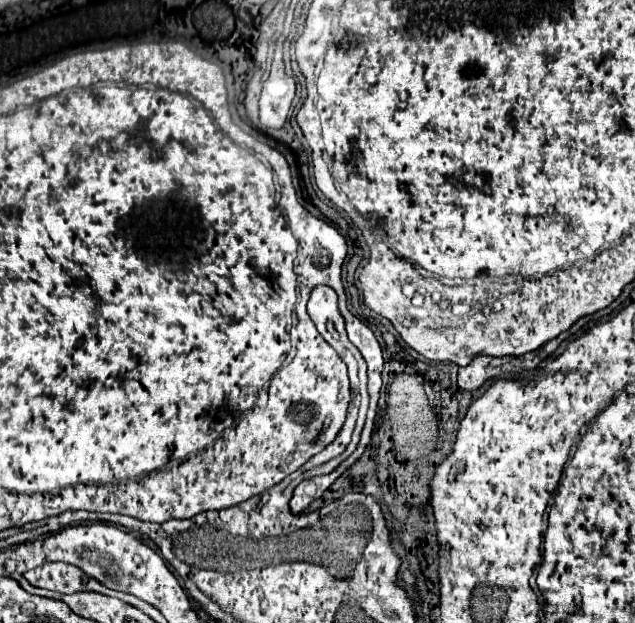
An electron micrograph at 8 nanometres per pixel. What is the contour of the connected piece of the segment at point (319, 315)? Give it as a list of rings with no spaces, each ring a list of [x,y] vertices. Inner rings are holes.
[[[316,286],[312,290],[312,296],[308,300],[308,314],[312,322],[316,324],[316,330],[324,340],[338,352],[338,356],[344,360],[348,366],[348,376],[350,376],[350,388],[352,394],[358,392],[358,362],[352,354],[354,346],[346,336],[344,330],[344,318],[338,312],[338,302],[336,302],[336,292],[330,286]]]

